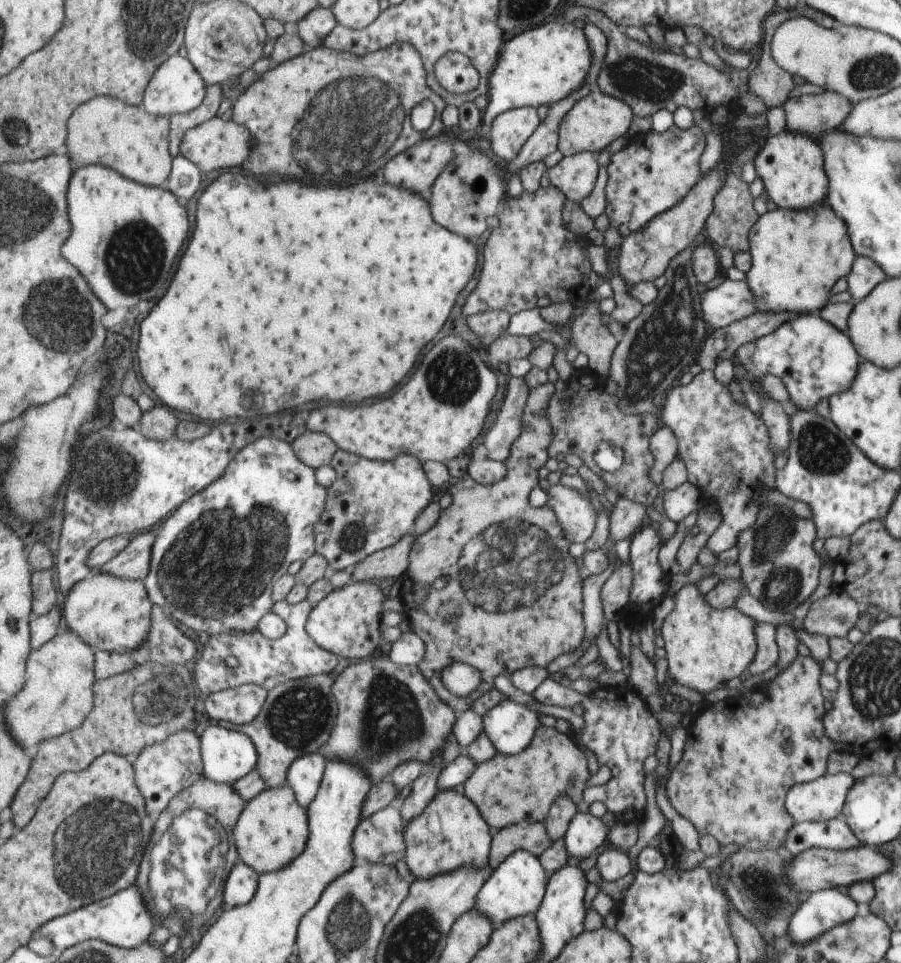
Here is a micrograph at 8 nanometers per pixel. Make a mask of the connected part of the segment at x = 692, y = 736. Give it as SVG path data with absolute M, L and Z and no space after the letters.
M798 655L794 662L791 662L778 676L763 684L763 690L756 689L747 696L735 698L731 703L727 701L718 701L717 703L707 703L699 711L696 712L694 721L688 726L685 747L683 750L682 760L674 766L674 770L669 772L668 780L666 780L666 796L670 800L670 804L674 806L674 810L691 822L698 830L701 836L712 835L717 838L720 845L738 844L741 848L750 850L760 850L760 848L774 850L784 846L785 840L788 838L789 831L792 830L793 824L796 822L793 815L785 806L788 792L796 787L797 784L812 782L820 778L826 773L828 756L832 754L832 750L836 748L836 742L830 740L825 734L825 716L824 698L820 694L820 661L811 655Z

